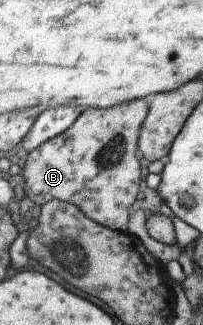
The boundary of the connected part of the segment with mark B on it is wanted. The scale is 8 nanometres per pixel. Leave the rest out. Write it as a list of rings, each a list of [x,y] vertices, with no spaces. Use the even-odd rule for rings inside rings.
[[[144,99],[112,109],[86,109],[63,134],[29,153],[22,170],[26,197],[40,206],[50,200],[73,203],[100,225],[130,233],[130,207],[142,181],[137,143],[148,112]]]

